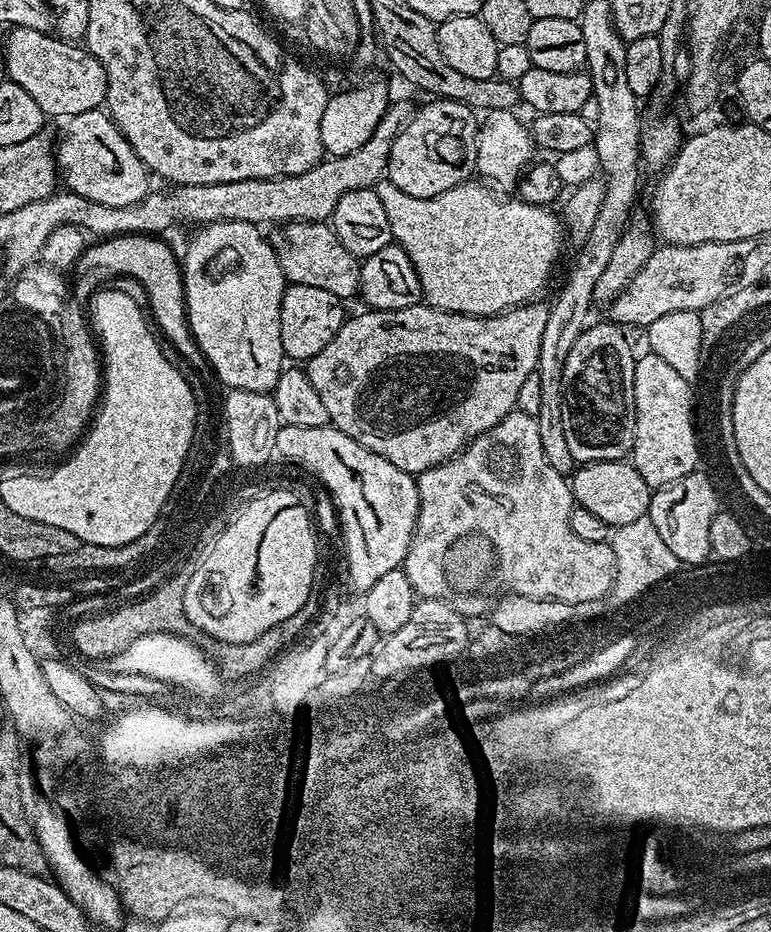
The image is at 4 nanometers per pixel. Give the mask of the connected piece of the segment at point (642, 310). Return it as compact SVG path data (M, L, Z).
M743 240L738 242L706 242L705 244L695 244L694 246L682 246L681 244L664 244L657 247L656 251L652 253L650 259L644 263L642 268L638 270L638 274L634 274L634 278L622 291L616 295L616 299L611 301L610 307L612 308L608 312L607 319L613 324L619 324L621 326L629 326L633 324L634 327L640 328L640 330L647 329L650 322L655 322L656 319L662 318L662 314L674 314L674 310L690 310L691 312L700 312L701 309L710 306L712 303L718 303L720 299L727 296L728 293L733 291L733 283L731 280L735 277L738 266L736 264L745 256L745 258L751 257L753 247L749 244L745 244Z

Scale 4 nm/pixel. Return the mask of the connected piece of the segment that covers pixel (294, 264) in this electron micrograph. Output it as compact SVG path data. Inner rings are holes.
M293 220L291 223L283 225L279 229L277 236L271 237L272 247L276 249L276 257L284 271L284 278L288 284L301 284L302 286L318 286L318 290L330 290L330 294L334 294L339 300L351 301L351 296L355 297L360 291L360 266L361 261L354 254L350 254L350 250L346 250L346 246L342 246L342 242L338 238L338 234L332 228L331 223L321 222L319 220Z

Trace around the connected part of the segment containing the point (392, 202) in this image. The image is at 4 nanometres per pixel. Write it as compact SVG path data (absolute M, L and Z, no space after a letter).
M387 178L377 180L374 187L378 198L382 198L382 207L386 210L386 218L390 222L393 241L399 244L400 248L406 250L406 254L418 274L423 303L430 305L431 308L467 316L496 316L499 312L509 312L511 308L519 308L522 304L535 301L539 297L536 295L547 286L548 279L552 276L552 267L555 266L556 259L560 256L560 236L562 240L562 220L557 213L556 216L552 213L551 207L542 204L527 204L525 200L519 198L499 200L491 192L493 189L487 183L476 178L454 186L454 190L446 190L446 194L438 194L434 198L414 198L414 194L402 194L402 190L398 190L398 186L394 186L394 182Z

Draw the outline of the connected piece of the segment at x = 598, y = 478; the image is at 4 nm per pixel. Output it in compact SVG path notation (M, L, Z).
M607 460L577 467L571 473L570 483L573 501L579 507L590 510L594 518L602 518L602 522L613 529L647 516L652 501L653 489L648 487L646 478L638 474L631 462L624 460Z

